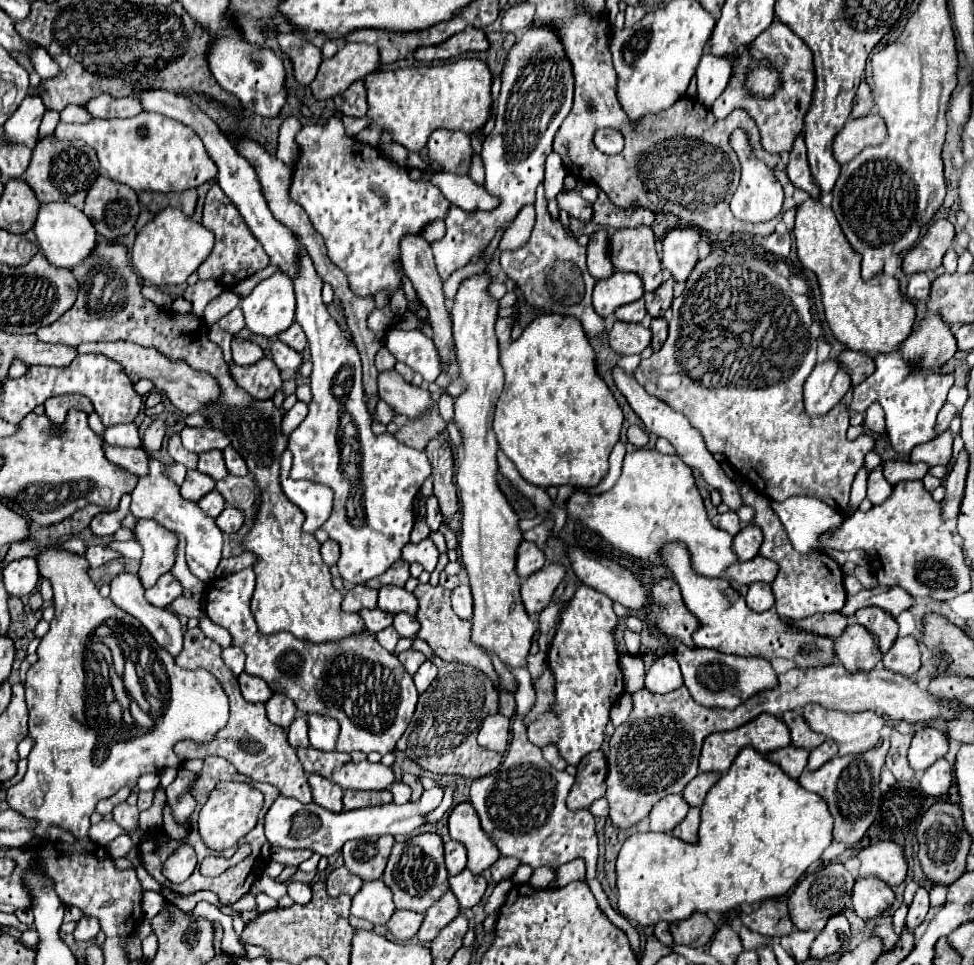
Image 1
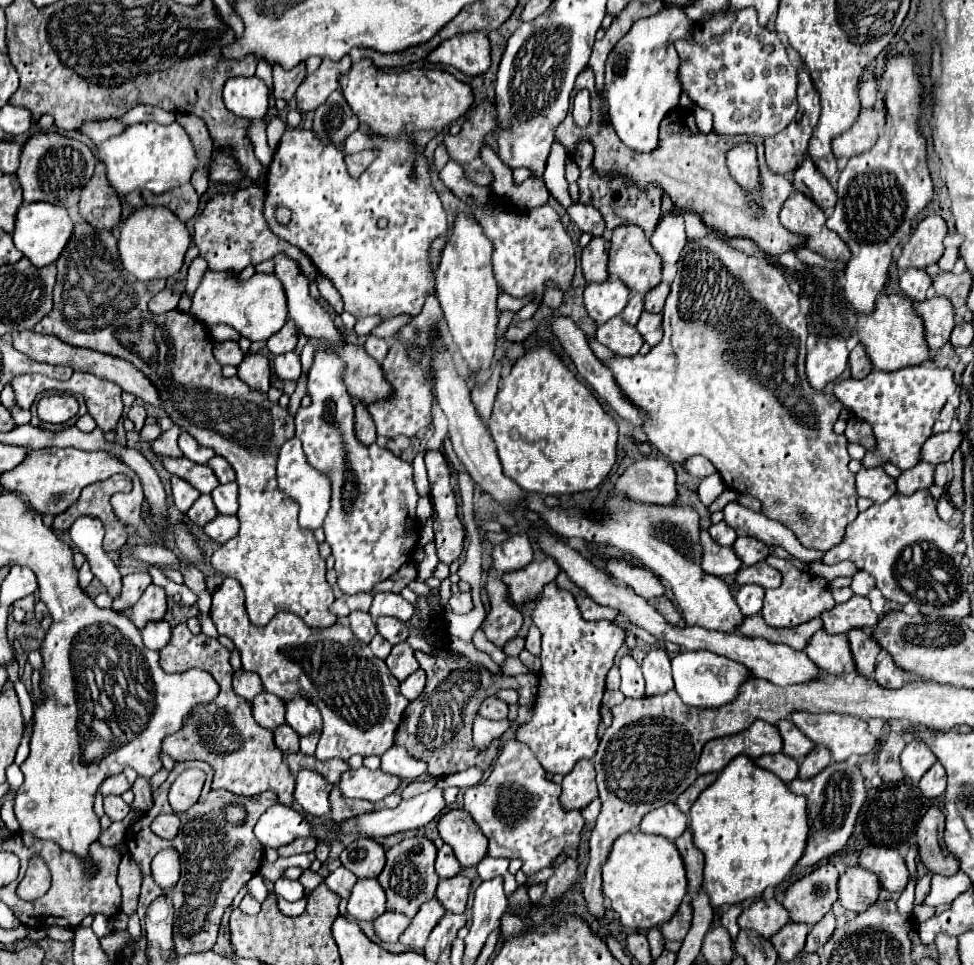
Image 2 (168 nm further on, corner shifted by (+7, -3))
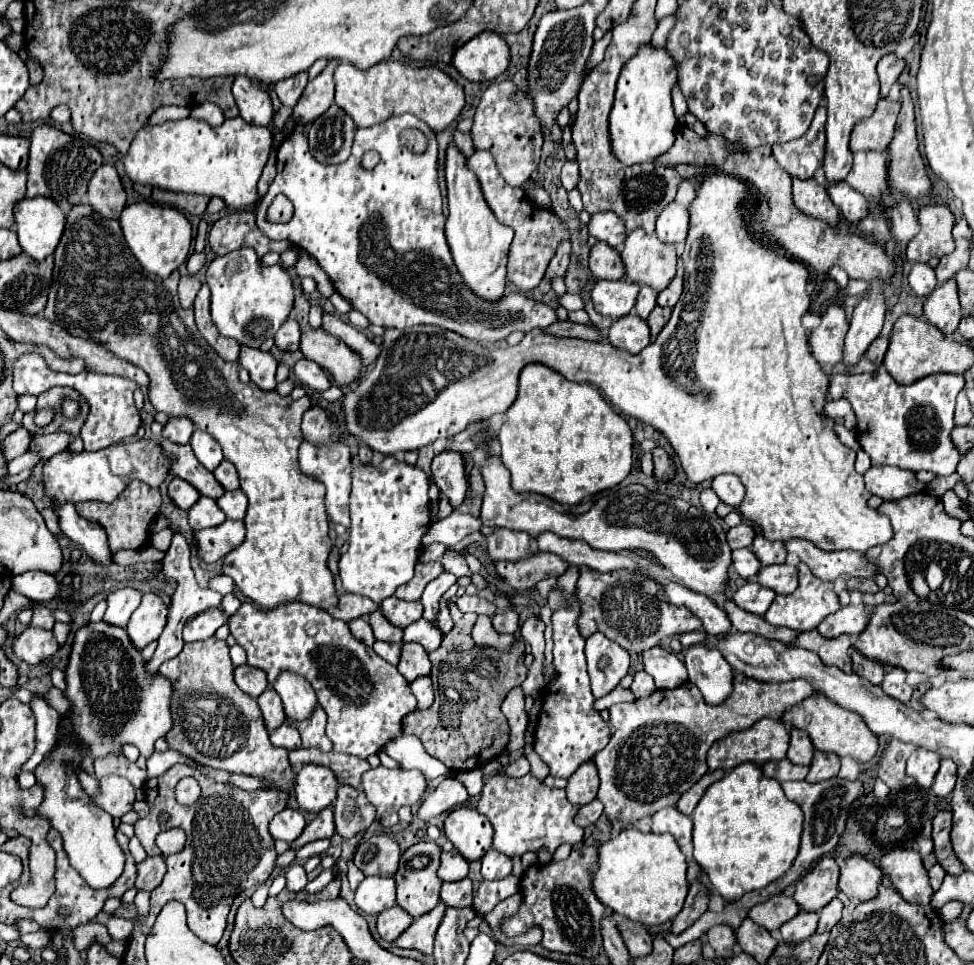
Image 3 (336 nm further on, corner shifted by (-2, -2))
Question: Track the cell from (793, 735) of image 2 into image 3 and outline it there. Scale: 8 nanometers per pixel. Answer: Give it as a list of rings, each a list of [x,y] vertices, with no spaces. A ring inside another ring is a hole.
[[[791,729],[791,743],[787,751],[787,759],[795,765],[809,765],[813,757],[813,743],[809,743],[809,737],[803,731]]]

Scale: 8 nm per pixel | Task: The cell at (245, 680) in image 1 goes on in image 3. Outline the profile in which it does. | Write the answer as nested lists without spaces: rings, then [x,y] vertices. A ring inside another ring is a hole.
[[[239,665],[235,667],[235,683],[239,685],[241,691],[257,699],[265,689],[267,689],[267,675],[261,669],[249,667],[249,665]]]

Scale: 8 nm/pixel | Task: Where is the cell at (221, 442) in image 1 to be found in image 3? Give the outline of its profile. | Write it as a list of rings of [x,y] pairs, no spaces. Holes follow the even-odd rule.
[[[195,431],[191,437],[191,447],[195,457],[199,459],[199,463],[207,469],[207,471],[215,471],[215,467],[223,461],[223,451],[221,445],[205,431]]]

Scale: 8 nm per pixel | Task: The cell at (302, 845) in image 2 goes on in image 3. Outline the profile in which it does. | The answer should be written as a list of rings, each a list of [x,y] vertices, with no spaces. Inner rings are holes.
[[[325,807],[321,813],[317,813],[317,817],[305,825],[303,833],[291,843],[293,849],[303,847],[309,841],[317,841],[317,839],[325,839],[331,837],[335,833],[335,823],[333,823],[333,807]]]

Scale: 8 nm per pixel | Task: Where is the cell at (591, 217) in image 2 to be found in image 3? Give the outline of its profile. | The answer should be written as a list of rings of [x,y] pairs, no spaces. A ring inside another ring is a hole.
[[[597,213],[591,215],[591,223],[589,223],[589,235],[593,235],[597,241],[609,243],[611,247],[619,249],[627,237],[625,231],[625,223],[619,215],[615,213]]]

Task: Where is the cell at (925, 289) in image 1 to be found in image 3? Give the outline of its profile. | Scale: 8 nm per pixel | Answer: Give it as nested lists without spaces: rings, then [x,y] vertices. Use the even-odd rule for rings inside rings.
[[[915,263],[911,273],[909,273],[909,285],[911,285],[911,291],[915,295],[927,297],[935,289],[935,285],[937,285],[933,267],[929,267],[927,263]]]

